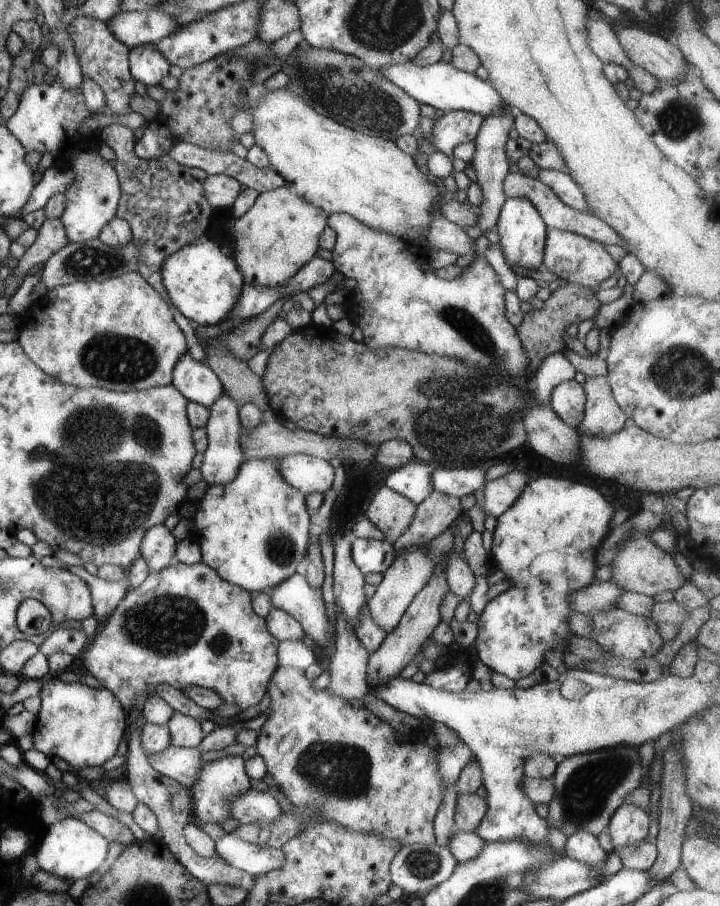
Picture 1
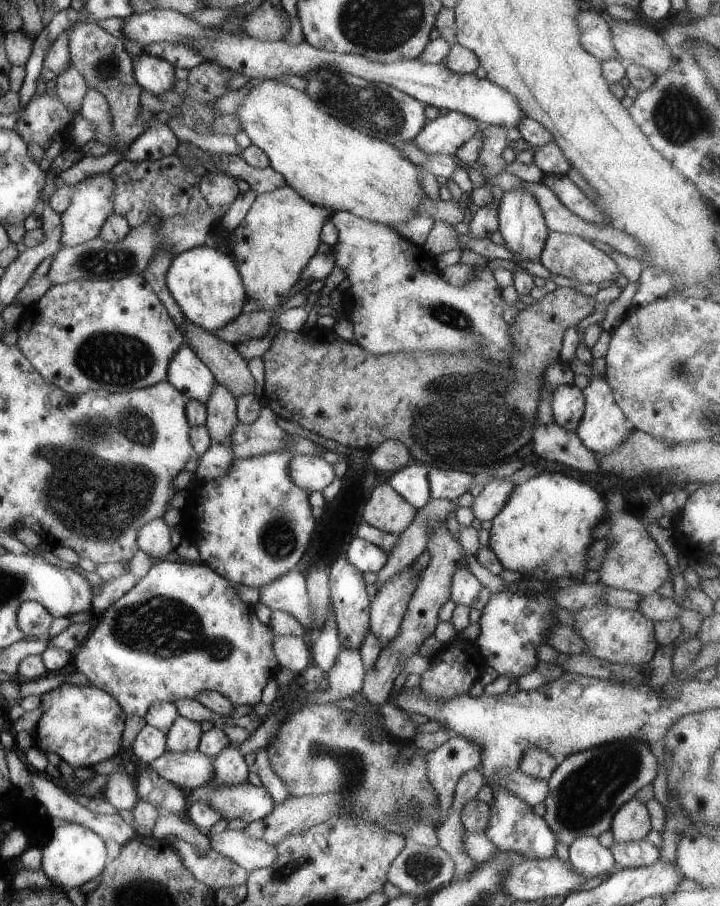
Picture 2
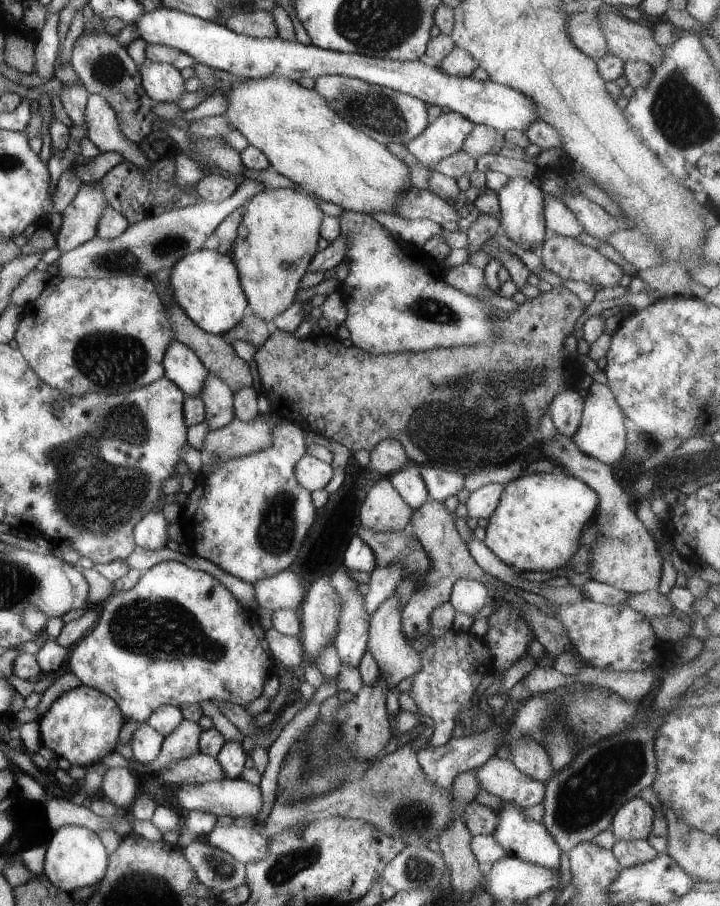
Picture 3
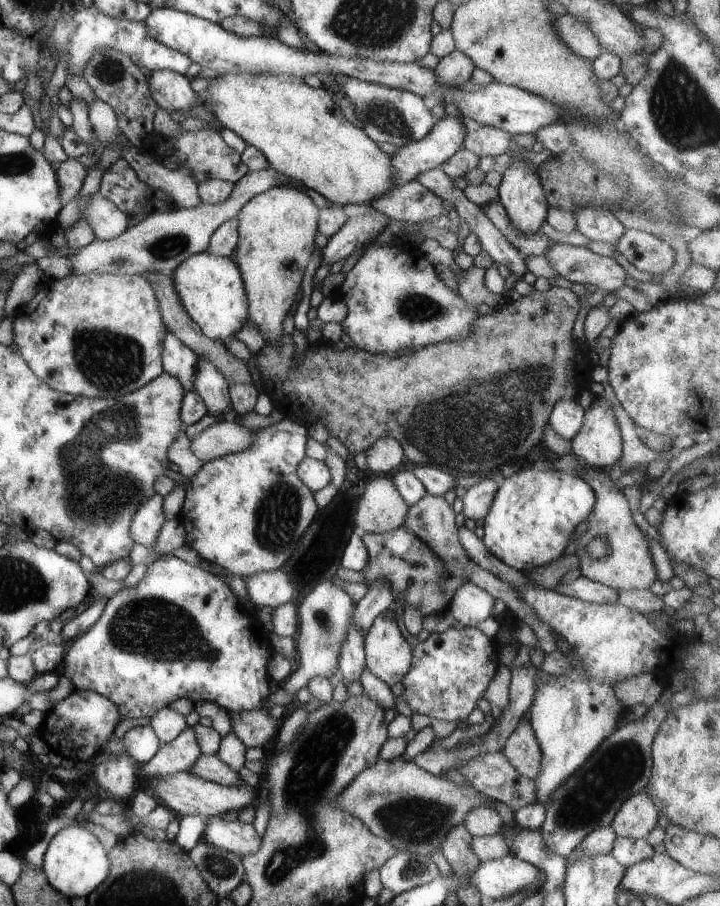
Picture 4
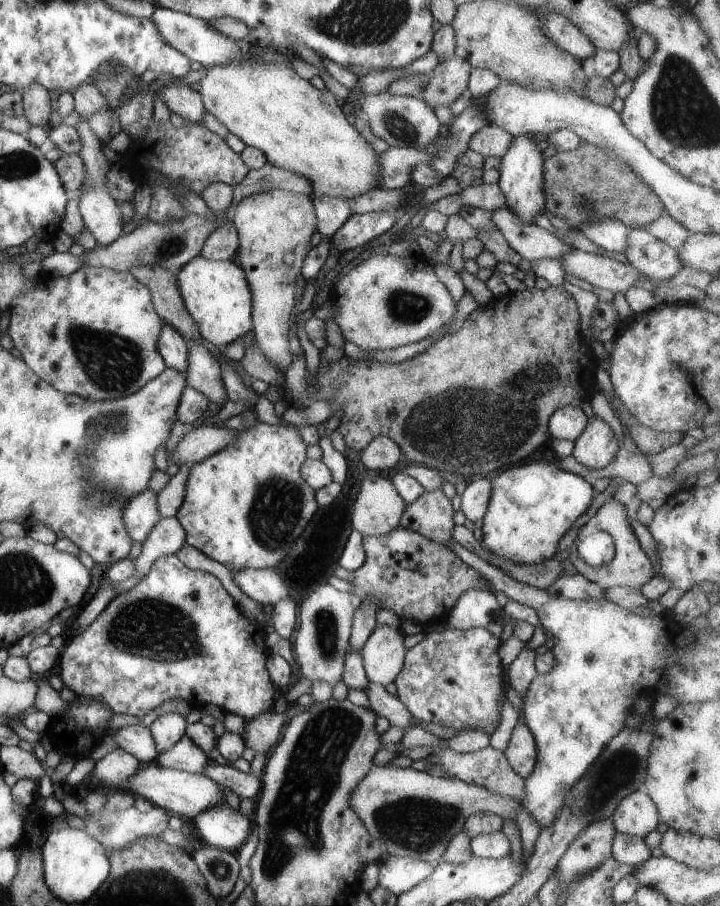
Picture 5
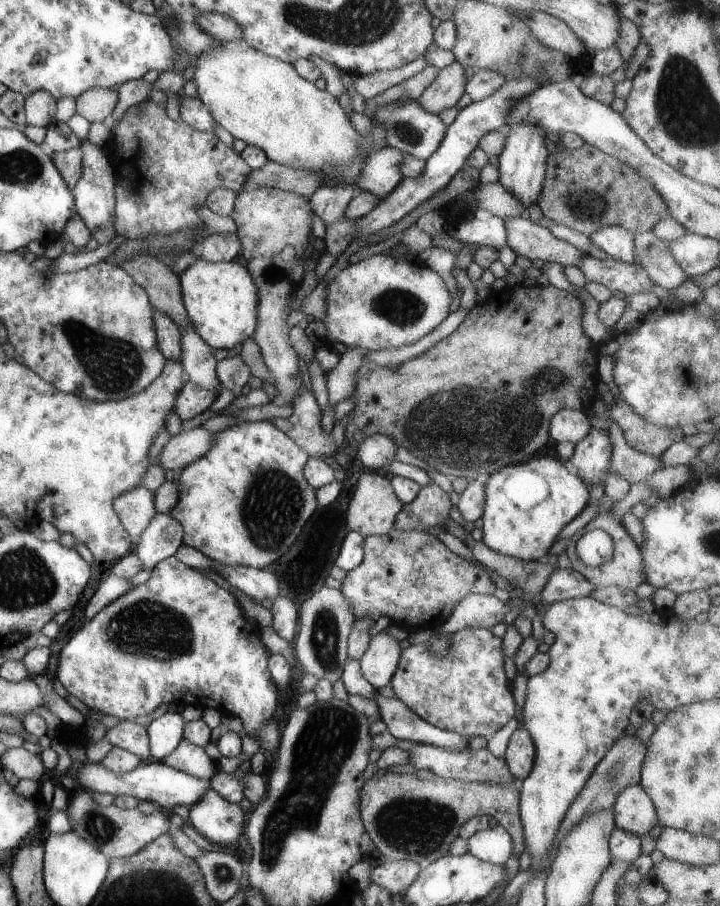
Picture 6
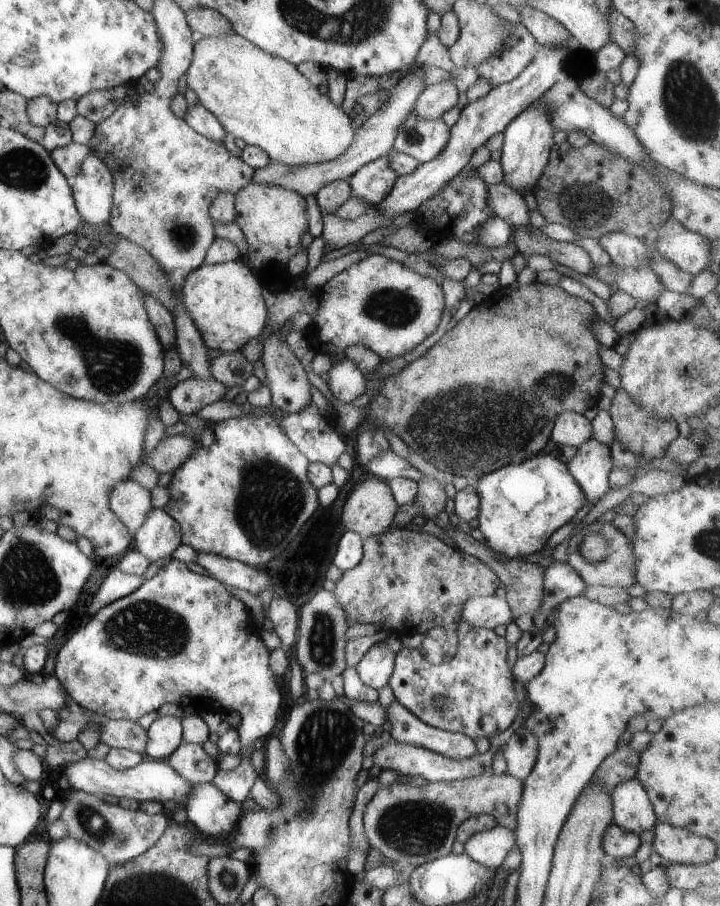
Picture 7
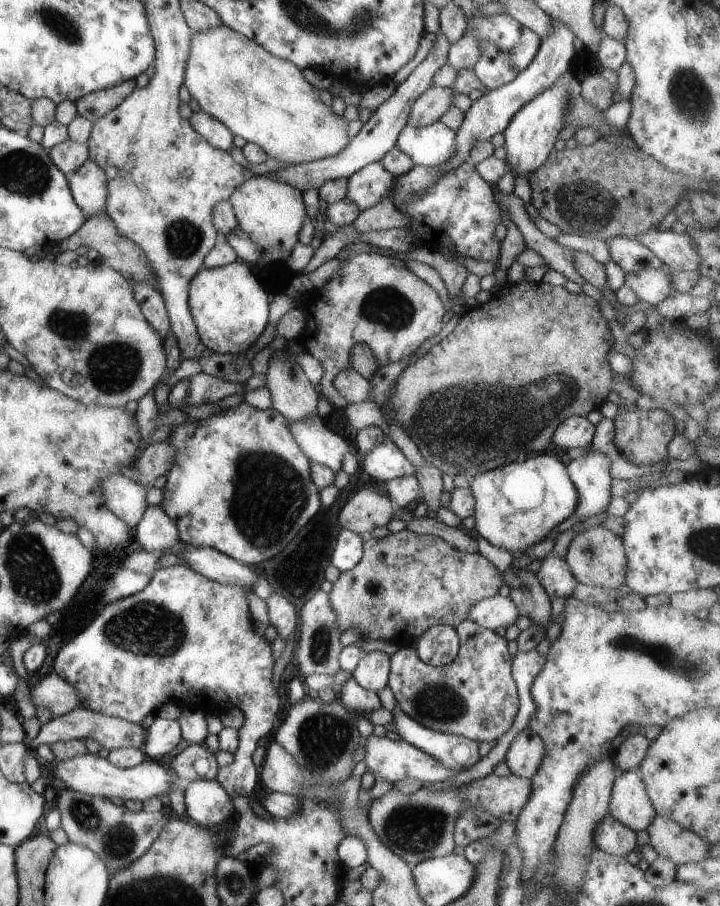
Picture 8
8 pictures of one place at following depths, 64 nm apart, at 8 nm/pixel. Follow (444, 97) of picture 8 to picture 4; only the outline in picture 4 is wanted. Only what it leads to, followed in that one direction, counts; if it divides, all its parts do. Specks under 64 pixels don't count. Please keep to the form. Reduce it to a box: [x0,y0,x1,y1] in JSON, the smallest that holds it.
[433,50,475,88]

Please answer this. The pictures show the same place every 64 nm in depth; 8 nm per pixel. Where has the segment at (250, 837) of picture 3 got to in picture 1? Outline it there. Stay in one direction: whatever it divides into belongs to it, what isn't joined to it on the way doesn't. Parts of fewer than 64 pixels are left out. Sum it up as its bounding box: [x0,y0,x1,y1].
[215,833,285,877]

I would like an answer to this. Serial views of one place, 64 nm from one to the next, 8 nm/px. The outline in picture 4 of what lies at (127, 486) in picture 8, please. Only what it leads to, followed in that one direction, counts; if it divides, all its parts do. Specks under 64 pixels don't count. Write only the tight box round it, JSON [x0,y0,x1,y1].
[130,493,166,550]

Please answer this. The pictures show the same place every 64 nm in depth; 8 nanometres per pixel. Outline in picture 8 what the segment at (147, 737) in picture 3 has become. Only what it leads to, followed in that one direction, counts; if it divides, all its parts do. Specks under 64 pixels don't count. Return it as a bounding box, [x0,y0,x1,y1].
[24,707,144,751]

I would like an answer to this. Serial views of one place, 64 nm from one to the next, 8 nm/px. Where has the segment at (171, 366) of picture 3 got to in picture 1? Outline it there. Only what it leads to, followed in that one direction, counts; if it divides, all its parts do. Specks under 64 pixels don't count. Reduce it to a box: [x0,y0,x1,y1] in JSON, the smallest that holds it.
[171,350,224,409]

